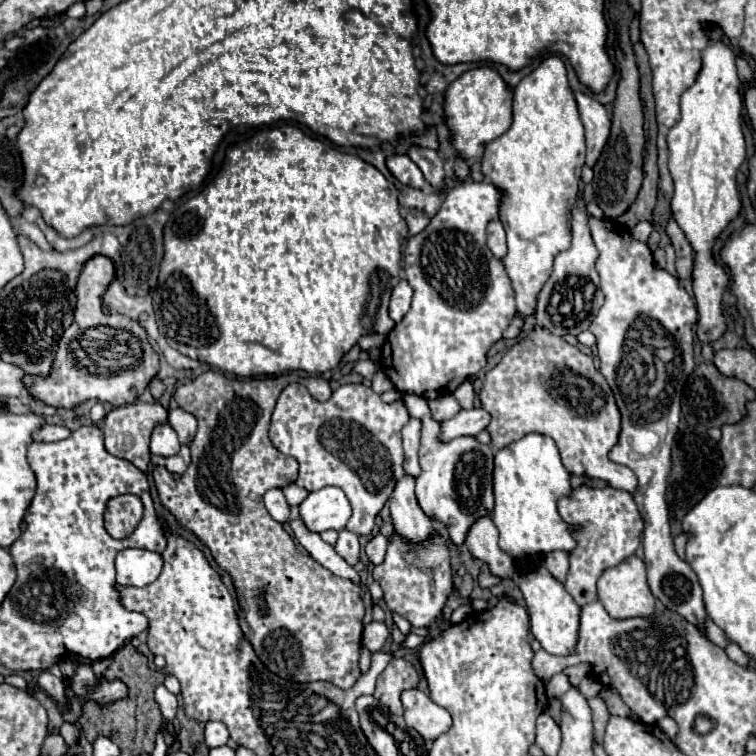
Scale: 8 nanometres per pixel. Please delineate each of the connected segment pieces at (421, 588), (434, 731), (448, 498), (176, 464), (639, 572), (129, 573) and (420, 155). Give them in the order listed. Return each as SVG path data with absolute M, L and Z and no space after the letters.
M393 534L383 564L375 566L373 570L373 578L383 588L383 600L387 608L409 620L411 626L415 628L427 628L437 622L453 590L451 576L453 574L451 574L449 550L443 538L439 536L433 536L433 542L429 542L429 546L421 546L421 550L409 550L409 546L405 546L405 542L401 542L401 538Z
M405 690L401 694L401 702L405 708L405 722L409 728L415 728L425 740L439 738L451 726L451 716L445 708L437 706L427 694L421 690Z
M415 394L405 396L405 404L411 418L421 420L421 450L419 450L419 464L421 476L417 478L415 496L425 512L425 516L439 520L447 526L449 538L455 546L465 542L469 528L483 516L493 512L493 448L479 444L471 436L457 438L449 444L441 444L437 440L439 424L433 420L427 400Z
M183 446L181 448L181 454L175 454L173 458L157 458L157 456L151 456L151 464L167 464L167 468L173 474L183 474L187 470L189 462L191 462L189 446Z
M629 556L621 564L617 564L613 568L607 568L601 574L599 582L597 582L597 600L617 620L635 618L635 616L651 616L655 612L655 598L653 598L653 594L649 590L647 578L645 578L643 560L639 560L637 556Z
M127 548L115 558L117 582L123 586L147 586L157 580L163 570L163 558L157 552Z
M411 146L407 154L409 154L409 158L421 168L425 180L427 180L435 190L443 188L445 168L443 168L443 160L437 156L435 150L421 148L421 146Z

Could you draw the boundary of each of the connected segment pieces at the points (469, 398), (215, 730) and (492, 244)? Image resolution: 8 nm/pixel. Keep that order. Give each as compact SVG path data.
M465 380L455 392L453 392L453 396L457 398L457 402L459 402L459 406L461 408L471 408L473 406L473 384L469 382L469 380Z
M209 722L205 726L205 744L209 748L225 746L227 740L229 740L229 732L227 732L227 726L223 722Z
M491 220L487 226L487 246L495 258L505 254L505 230L499 220Z

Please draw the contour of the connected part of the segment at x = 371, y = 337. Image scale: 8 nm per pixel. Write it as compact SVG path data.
M367 334L367 336L363 336L361 340L359 340L359 346L361 346L361 350L369 350L369 348L373 348L373 346L381 346L385 342L385 336L383 334Z

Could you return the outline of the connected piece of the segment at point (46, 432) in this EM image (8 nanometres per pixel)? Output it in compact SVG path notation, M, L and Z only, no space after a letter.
M43 426L41 430L37 430L37 434L33 434L35 442L57 442L57 440L65 440L71 436L71 430L65 426Z

